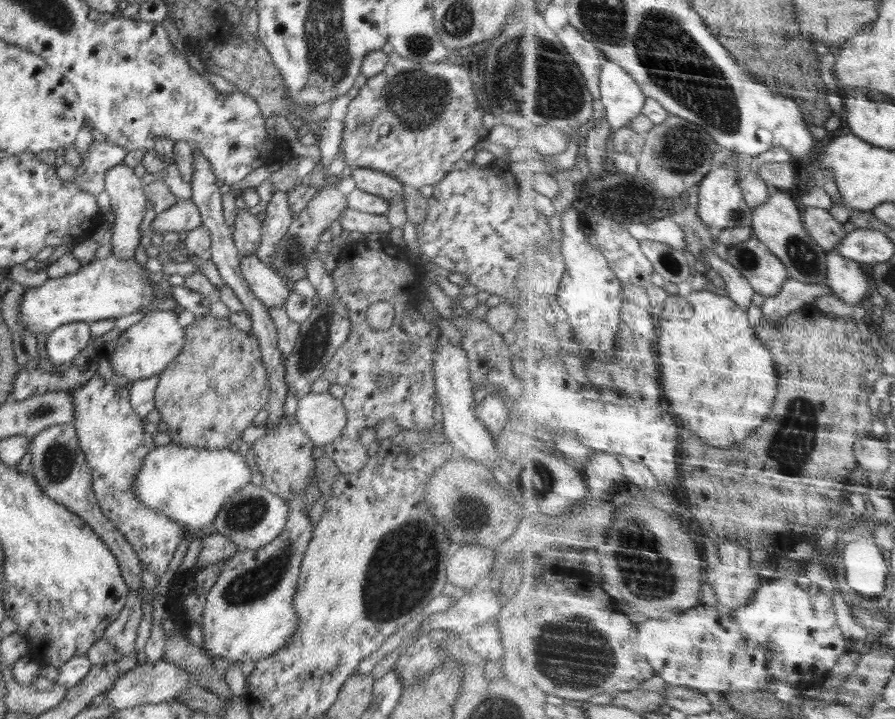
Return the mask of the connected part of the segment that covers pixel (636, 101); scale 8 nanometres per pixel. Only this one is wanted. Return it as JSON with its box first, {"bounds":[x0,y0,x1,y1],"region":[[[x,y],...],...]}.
{"bounds":[601,60,649,131],"region":[[[612,60],[603,64],[601,90],[606,116],[615,131],[628,127],[642,115],[649,100],[630,72]]]}

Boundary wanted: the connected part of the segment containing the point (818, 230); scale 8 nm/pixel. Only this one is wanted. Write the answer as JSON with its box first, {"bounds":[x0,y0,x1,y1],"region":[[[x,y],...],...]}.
{"bounds":[803,208,850,251],"region":[[[807,208],[803,209],[803,214],[806,228],[826,250],[835,251],[835,248],[850,234],[844,229],[844,224],[828,210]]]}

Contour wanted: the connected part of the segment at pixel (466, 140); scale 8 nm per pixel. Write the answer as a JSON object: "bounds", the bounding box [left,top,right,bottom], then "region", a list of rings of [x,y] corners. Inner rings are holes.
{"bounds":[339,52,489,190],"region":[[[395,52],[390,54],[382,73],[370,77],[358,92],[358,95],[348,104],[348,112],[346,112],[346,116],[344,116],[343,120],[344,130],[342,130],[342,144],[340,144],[339,148],[347,166],[379,170],[399,180],[403,185],[410,186],[416,190],[424,186],[438,184],[447,173],[454,169],[453,166],[457,160],[462,159],[466,152],[479,148],[486,141],[489,134],[489,131],[484,128],[484,122],[482,121],[484,112],[482,112],[482,108],[480,108],[480,104],[478,104],[478,100],[476,100],[472,86],[474,86],[474,84],[472,84],[472,80],[468,78],[468,70],[462,68],[462,66],[458,66],[456,63],[448,62],[448,60],[444,63],[416,63],[408,58],[402,58],[402,56]]]}

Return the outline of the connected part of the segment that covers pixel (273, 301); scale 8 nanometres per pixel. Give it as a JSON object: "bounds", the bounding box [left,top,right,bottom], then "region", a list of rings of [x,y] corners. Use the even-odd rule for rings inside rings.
{"bounds":[239,254,292,307],"region":[[[240,254],[239,261],[242,276],[252,294],[268,307],[284,307],[292,292],[281,276],[262,262],[256,254]]]}

